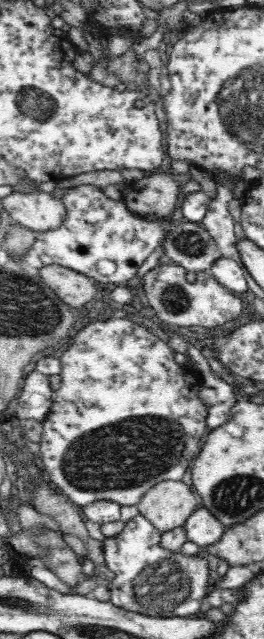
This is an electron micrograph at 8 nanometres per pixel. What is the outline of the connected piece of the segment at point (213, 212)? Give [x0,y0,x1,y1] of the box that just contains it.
[200,184,241,265]

